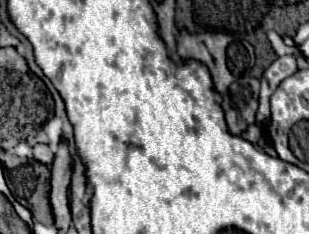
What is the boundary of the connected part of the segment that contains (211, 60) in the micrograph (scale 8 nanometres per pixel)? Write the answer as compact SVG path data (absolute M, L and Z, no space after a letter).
M205 32L205 34L181 34L177 54L183 60L199 60L209 68L215 90L225 94L227 88L237 80L227 66L227 48L233 42L229 34Z

